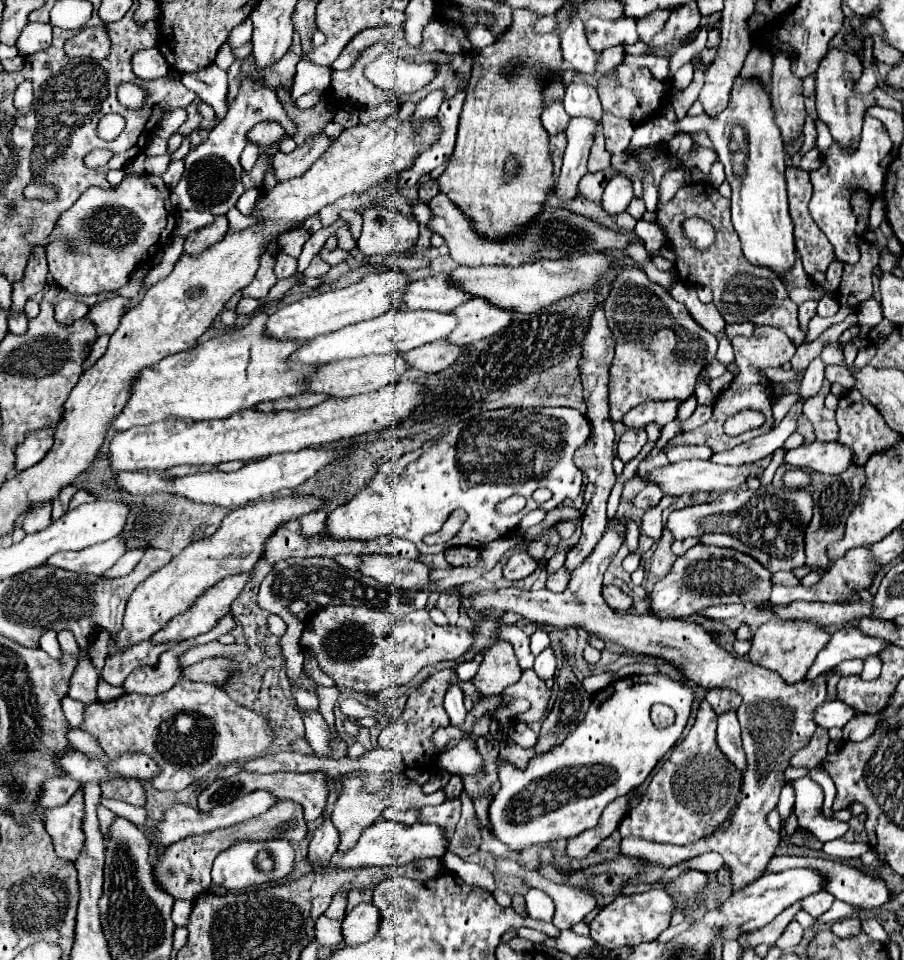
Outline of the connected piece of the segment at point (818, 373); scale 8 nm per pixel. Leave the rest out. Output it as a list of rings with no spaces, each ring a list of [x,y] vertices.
[[[816,358],[808,370],[806,370],[806,376],[802,380],[802,386],[800,386],[800,396],[802,398],[810,398],[810,394],[816,394],[822,386],[822,380],[824,380],[824,364],[820,358]]]

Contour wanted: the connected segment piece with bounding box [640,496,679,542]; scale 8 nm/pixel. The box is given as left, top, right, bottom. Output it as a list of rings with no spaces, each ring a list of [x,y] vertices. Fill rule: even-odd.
[[[664,496],[655,508],[649,509],[642,518],[640,534],[651,537],[656,542],[664,530],[662,511],[675,503],[678,499],[679,497]]]

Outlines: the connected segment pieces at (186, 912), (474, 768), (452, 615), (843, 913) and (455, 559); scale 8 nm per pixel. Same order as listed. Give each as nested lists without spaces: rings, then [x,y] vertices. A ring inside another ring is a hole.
[[[185,900],[174,901],[171,918],[176,926],[187,927],[192,907],[191,902]]]
[[[464,738],[458,746],[454,746],[448,752],[442,752],[438,756],[438,766],[450,774],[480,774],[482,772],[482,760],[476,752],[474,738]]]
[[[446,592],[440,594],[436,608],[446,614],[450,624],[456,624],[458,616],[460,616],[460,596],[458,596],[458,592],[456,594],[446,594]]]
[[[835,900],[830,910],[817,919],[819,924],[829,924],[844,918],[850,918],[856,909],[845,902]]]
[[[448,548],[446,552],[444,552],[444,556],[446,556],[446,562],[450,564],[450,566],[464,566],[466,562],[472,562],[472,560],[476,560],[478,558],[478,550],[476,548]]]

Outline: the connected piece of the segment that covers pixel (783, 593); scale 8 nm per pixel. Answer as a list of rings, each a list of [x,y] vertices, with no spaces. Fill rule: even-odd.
[[[854,548],[852,552],[848,552],[848,556],[844,560],[838,560],[838,564],[830,566],[830,572],[822,576],[822,580],[816,586],[796,586],[796,588],[786,588],[786,586],[774,586],[772,588],[772,596],[770,602],[772,604],[788,604],[788,600],[806,600],[806,602],[840,602],[840,600],[848,600],[854,590],[866,590],[870,588],[870,574],[872,572],[882,572],[878,570],[876,562],[872,560],[872,556],[868,556],[868,548]]]

